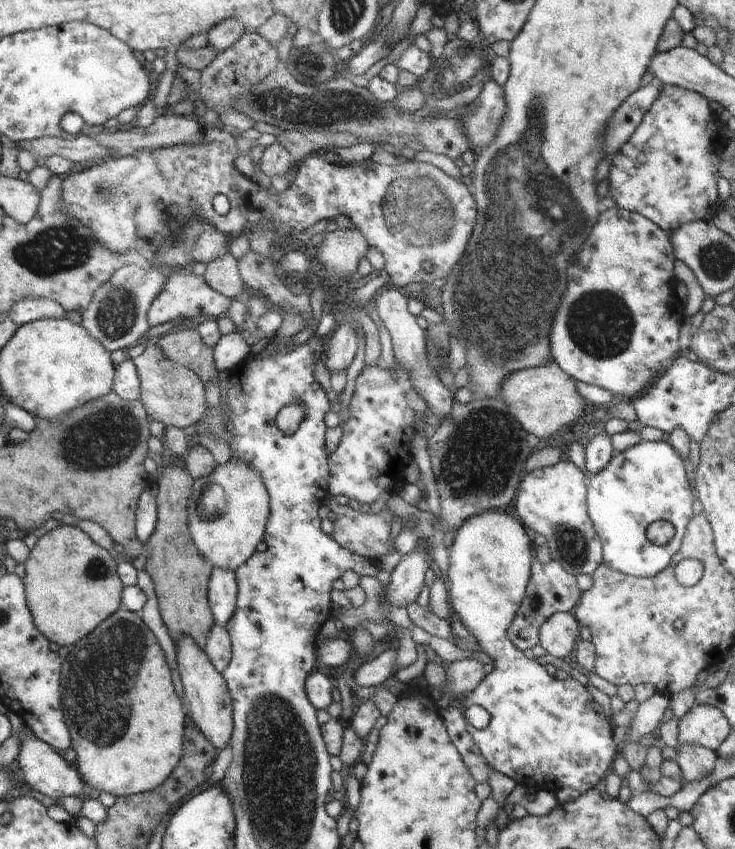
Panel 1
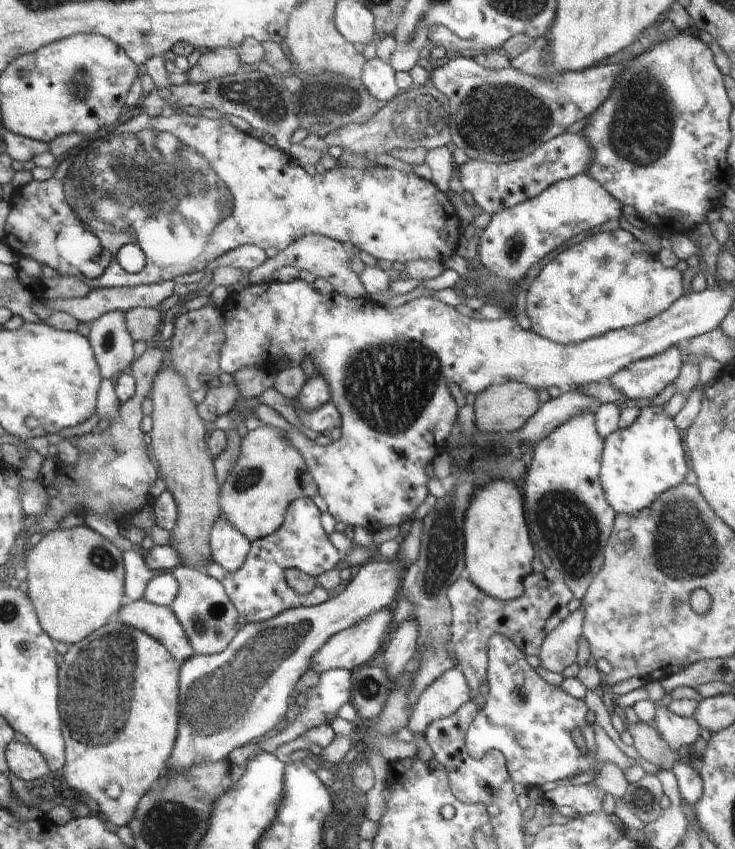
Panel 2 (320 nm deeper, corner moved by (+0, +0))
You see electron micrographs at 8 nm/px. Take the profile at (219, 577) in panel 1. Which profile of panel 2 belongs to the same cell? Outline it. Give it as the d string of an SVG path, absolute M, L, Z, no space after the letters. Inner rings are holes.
M221 514L210 534L211 558L218 566L234 572L246 564L251 540Z

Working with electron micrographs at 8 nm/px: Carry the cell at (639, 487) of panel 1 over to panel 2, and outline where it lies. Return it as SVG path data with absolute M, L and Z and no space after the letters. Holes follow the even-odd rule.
M642 405L638 418L625 429L616 429L605 439L603 446L602 479L607 501L615 511L632 515L650 508L664 492L684 482L688 466L684 460L682 436L674 418L663 409L664 405Z

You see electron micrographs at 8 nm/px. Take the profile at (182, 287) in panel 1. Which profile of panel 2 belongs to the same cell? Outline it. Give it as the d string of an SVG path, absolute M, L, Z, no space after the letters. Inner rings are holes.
M134 307L132 310L124 313L124 320L127 331L134 342L148 342L160 330L162 314L150 307Z

